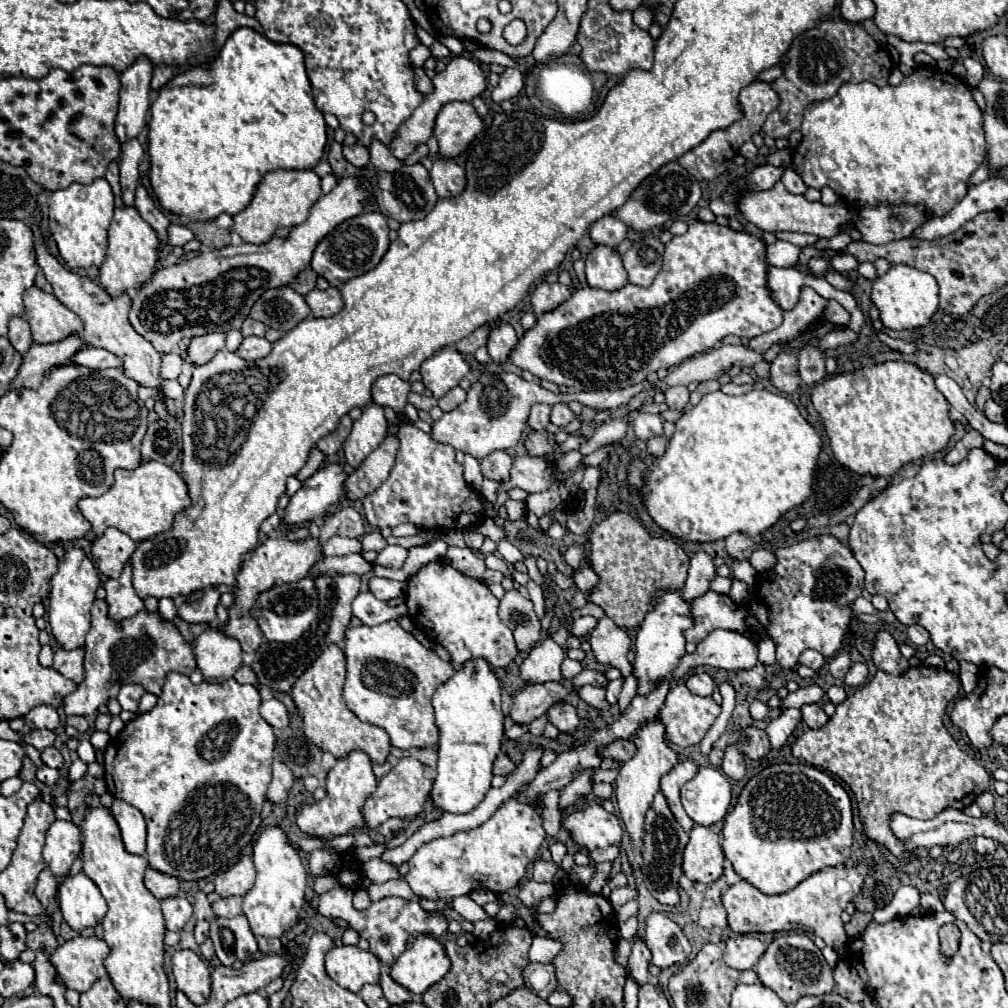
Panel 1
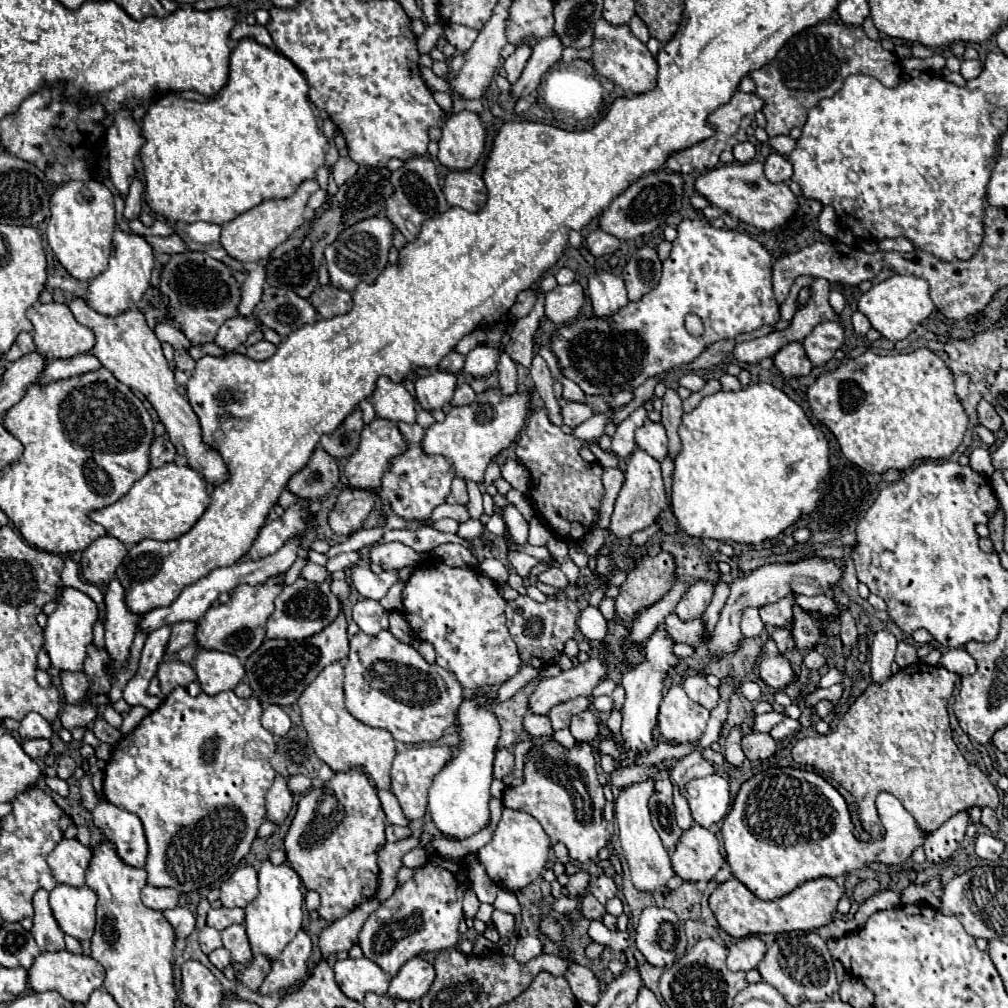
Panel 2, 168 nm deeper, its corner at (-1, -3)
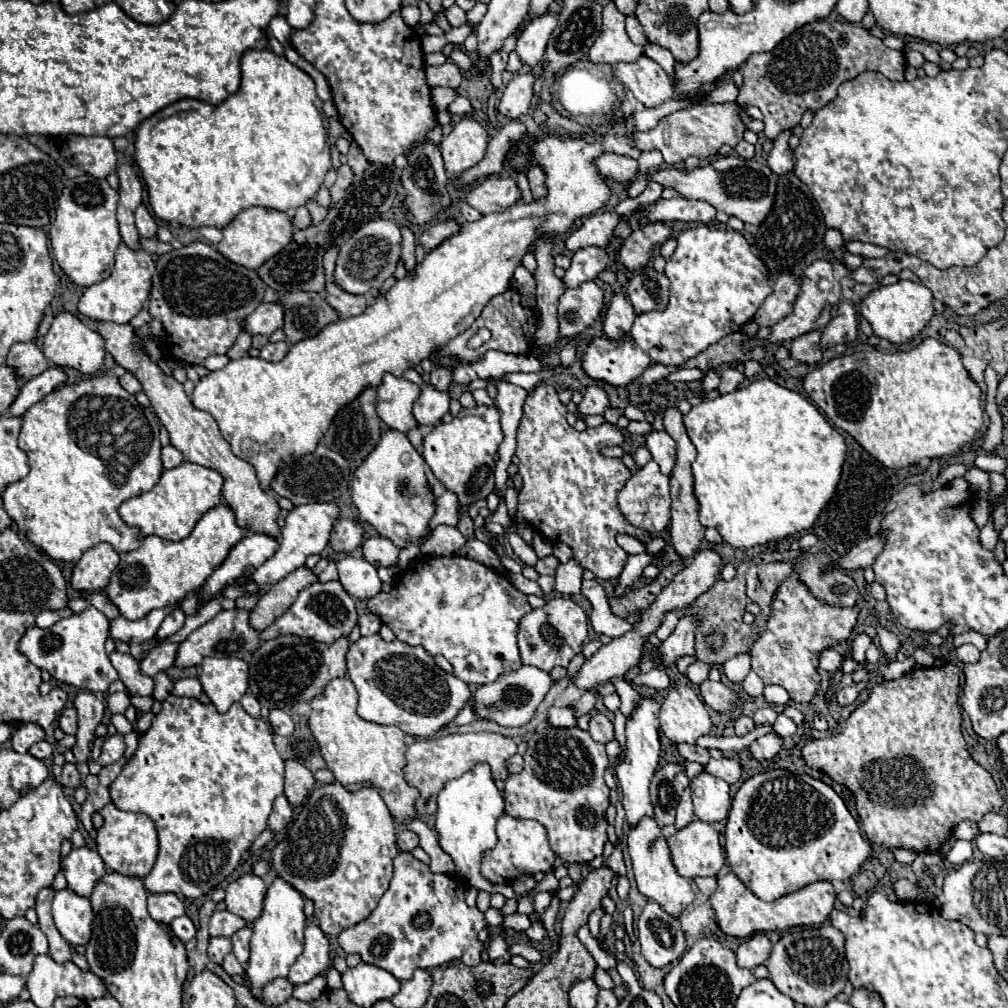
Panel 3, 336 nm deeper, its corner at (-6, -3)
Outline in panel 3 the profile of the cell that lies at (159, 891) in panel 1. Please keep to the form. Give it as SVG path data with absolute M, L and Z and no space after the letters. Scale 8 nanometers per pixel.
M149 893L147 901L149 901L149 915L165 925L169 925L175 917L181 917L185 913L185 907L175 893L161 893L161 895Z

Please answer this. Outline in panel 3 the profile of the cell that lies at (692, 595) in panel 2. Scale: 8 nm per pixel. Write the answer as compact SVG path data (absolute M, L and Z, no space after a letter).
M681 617L671 637L667 637L659 645L659 661L663 667L671 667L677 663L677 659L691 655L695 657L695 617Z

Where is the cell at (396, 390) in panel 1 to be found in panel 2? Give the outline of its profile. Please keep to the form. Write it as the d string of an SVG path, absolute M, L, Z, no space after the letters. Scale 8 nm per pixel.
M388 377L376 381L376 389L370 397L370 403L378 417L390 421L416 421L416 401L402 383L394 383Z

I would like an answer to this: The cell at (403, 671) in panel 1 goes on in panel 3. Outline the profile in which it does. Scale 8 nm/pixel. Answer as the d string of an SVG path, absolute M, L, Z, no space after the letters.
M379 635L361 637L351 643L347 673L359 693L357 713L361 719L379 725L397 725L413 737L433 737L471 699L467 683L439 669L423 647L409 647L401 641L387 643Z

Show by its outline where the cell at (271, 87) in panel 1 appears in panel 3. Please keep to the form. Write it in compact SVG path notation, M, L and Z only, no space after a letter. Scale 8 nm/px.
M263 49L263 51L245 51L243 59L241 59L241 71L243 71L243 79L241 79L241 87L235 95L227 97L219 107L213 107L209 113L201 113L201 111L183 111L183 113L175 113L171 117L159 117L153 115L149 119L145 119L137 131L135 131L135 163L141 169L141 175L145 179L145 185L149 189L149 205L153 209L153 213L163 219L163 221L177 221L179 225L191 227L191 229L199 229L203 225L209 227L219 227L223 229L225 225L229 225L239 211L253 207L253 205L261 205L267 209L277 209L277 211L291 211L297 209L301 205L305 205L309 199L313 199L317 195L317 191L323 187L325 175L331 169L331 153L329 153L329 141L327 141L327 129L319 111L319 97L315 93L315 83L313 79L301 71L297 65L289 63L285 57L275 55L271 49Z

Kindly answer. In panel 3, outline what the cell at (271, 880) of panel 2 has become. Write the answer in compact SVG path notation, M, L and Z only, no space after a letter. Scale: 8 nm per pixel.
M275 879L265 895L265 907L261 917L251 925L251 957L247 963L247 977L251 987L263 989L277 977L287 977L289 967L303 953L303 931L305 931L305 915L303 915L303 897L283 879Z

